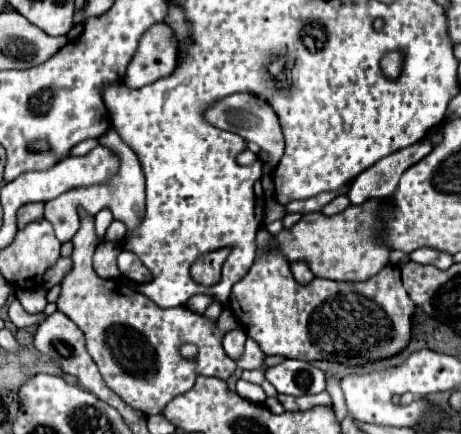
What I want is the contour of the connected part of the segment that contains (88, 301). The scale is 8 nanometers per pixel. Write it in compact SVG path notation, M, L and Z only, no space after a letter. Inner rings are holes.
M81 212L81 226L73 236L73 246L73 268L61 280L61 298L57 300L57 306L83 330L87 350L99 366L105 384L129 406L141 410L145 416L161 414L167 402L193 388L197 376L217 376L227 380L235 372L235 362L225 354L221 344L225 332L241 328L229 308L225 308L217 318L217 324L213 324L187 306L165 310L141 292L97 276L93 272L93 252L99 246L95 218L87 212ZM185 344L197 346L195 358L187 360L181 356L181 346Z

